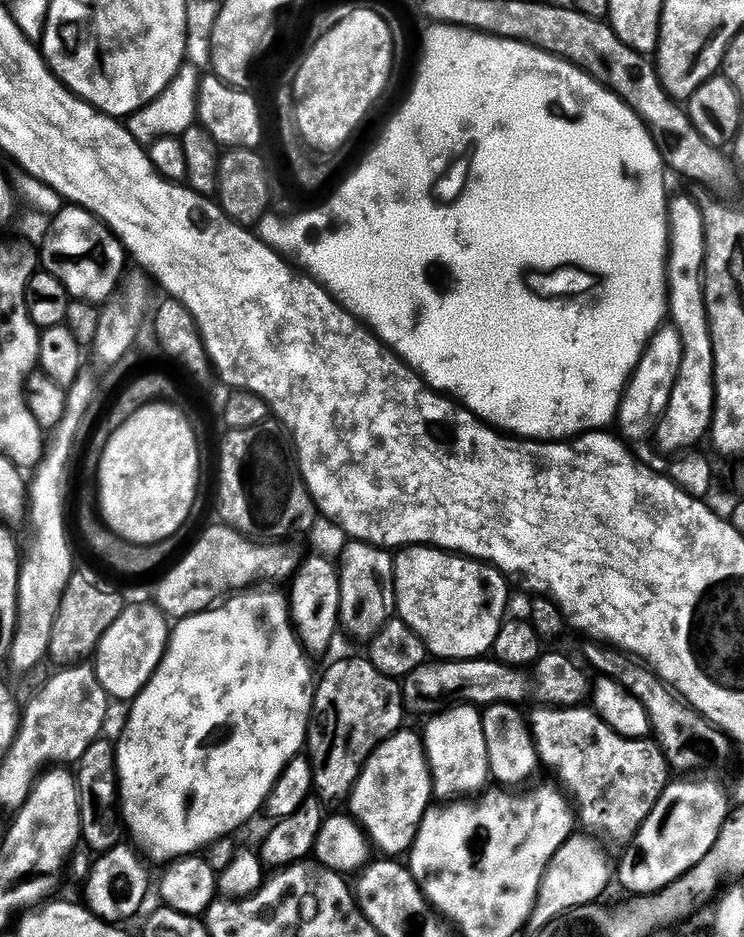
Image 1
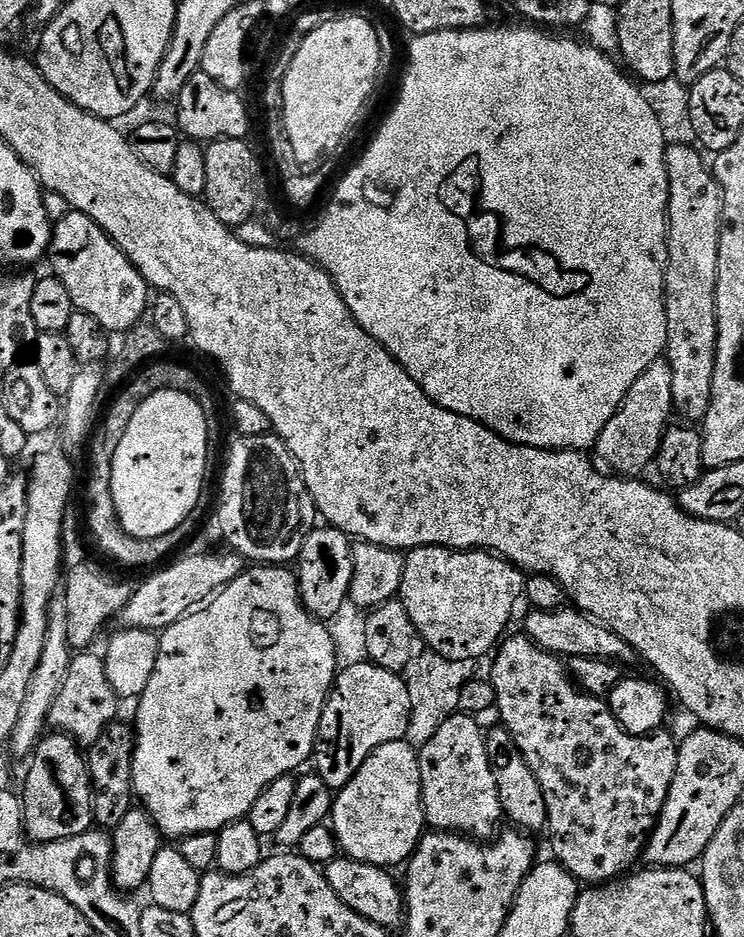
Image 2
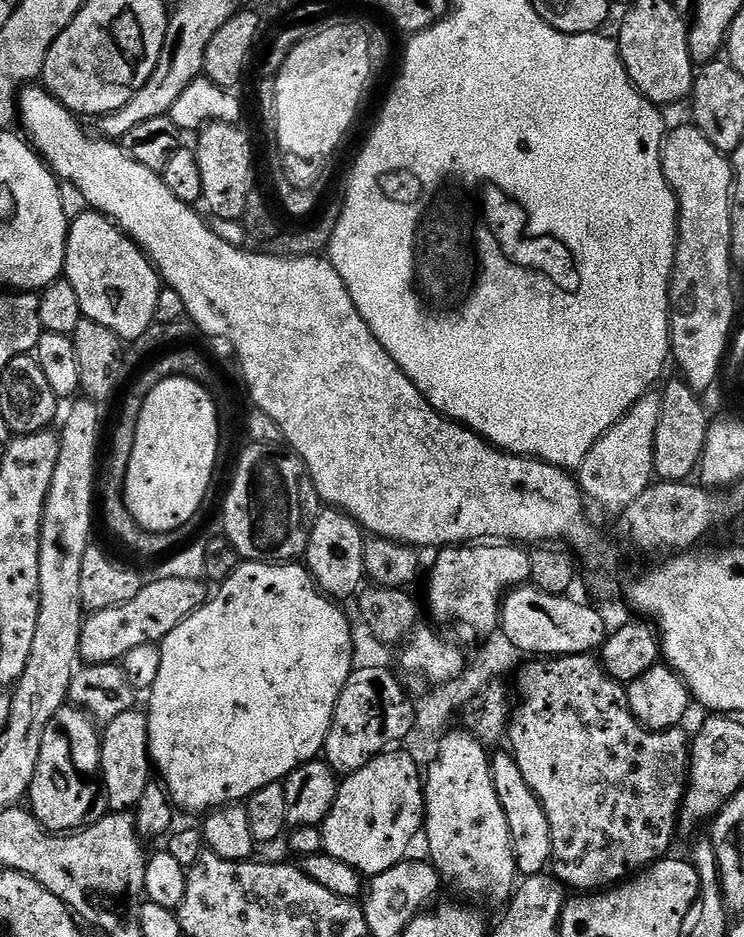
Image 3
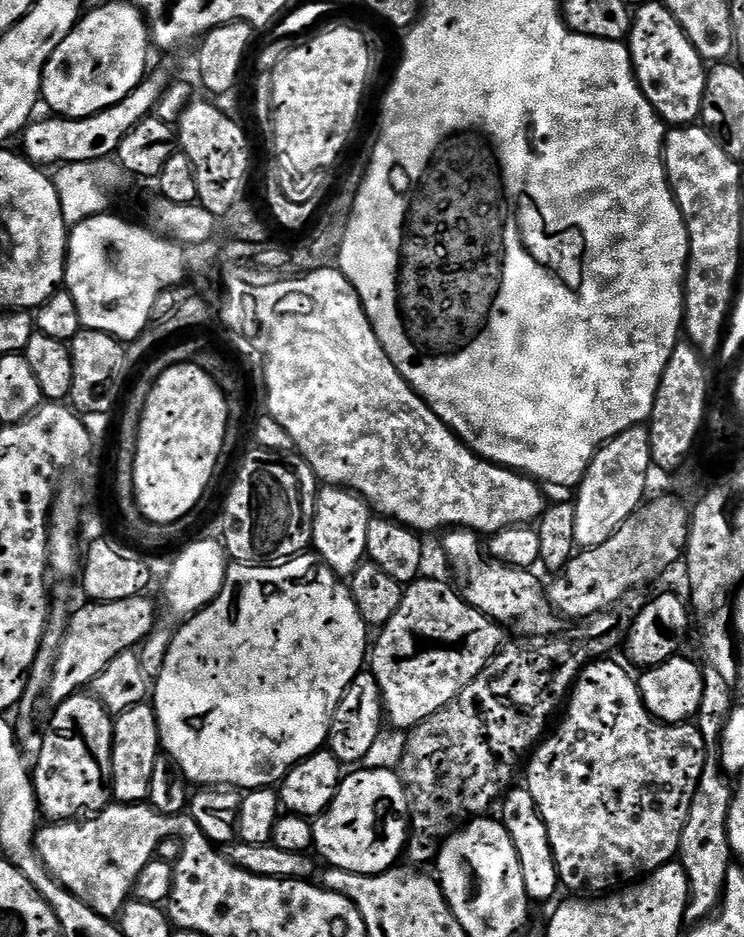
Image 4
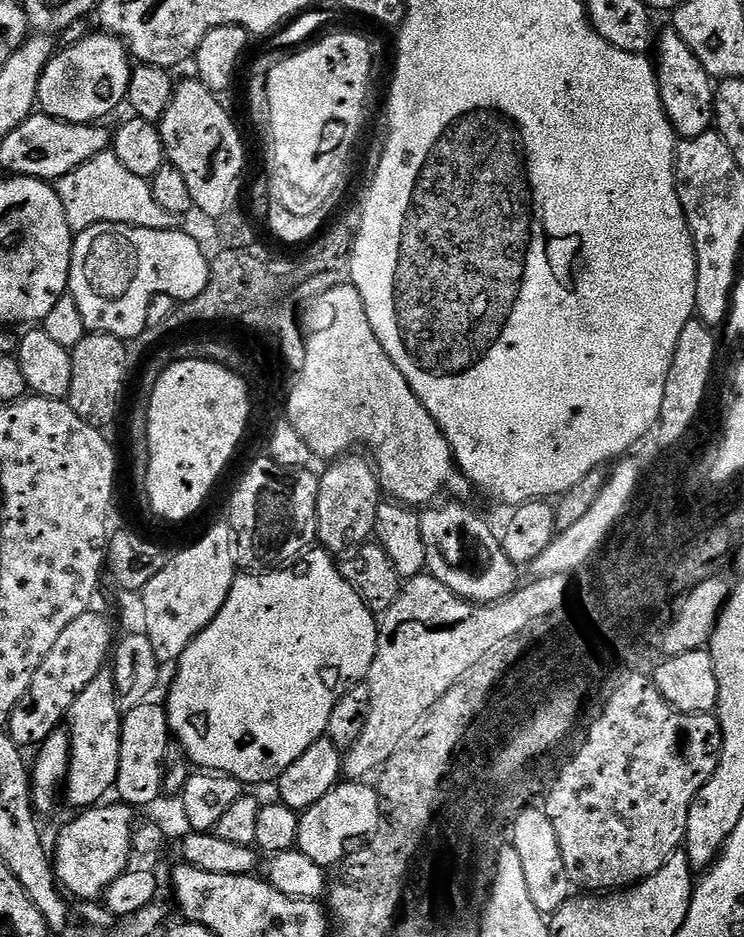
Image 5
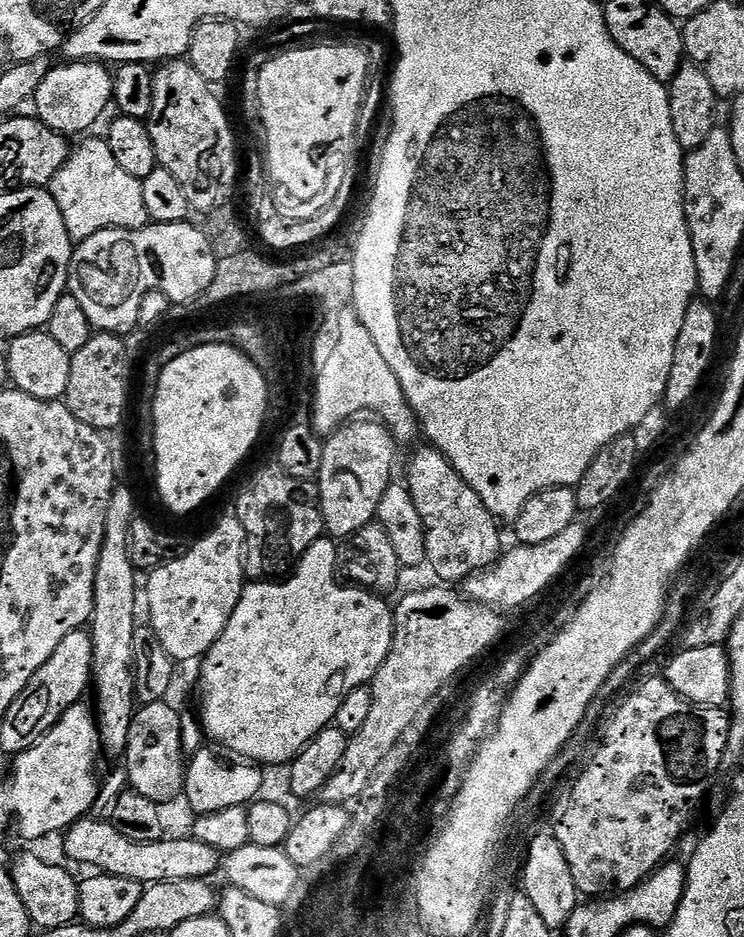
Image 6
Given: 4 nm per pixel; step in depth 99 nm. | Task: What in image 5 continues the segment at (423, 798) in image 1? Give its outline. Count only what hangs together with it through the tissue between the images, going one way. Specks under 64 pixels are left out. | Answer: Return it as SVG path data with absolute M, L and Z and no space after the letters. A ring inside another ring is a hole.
M341 782L333 788L322 802L314 802L300 816L296 848L325 869L331 869L344 860L349 851L348 840L360 840L371 837L382 821L380 815L382 801L380 793L368 782Z

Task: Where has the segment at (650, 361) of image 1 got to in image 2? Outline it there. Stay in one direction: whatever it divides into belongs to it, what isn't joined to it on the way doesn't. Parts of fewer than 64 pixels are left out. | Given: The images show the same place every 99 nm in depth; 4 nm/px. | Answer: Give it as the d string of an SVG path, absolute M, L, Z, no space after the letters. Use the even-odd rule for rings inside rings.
M664 358L655 360L638 378L638 382L630 386L620 409L614 418L610 418L610 422L606 422L602 434L596 439L594 449L595 455L600 455L613 473L624 478L636 478L644 474L640 472L653 467L662 438L670 427L668 419L674 416L673 394L672 365Z

